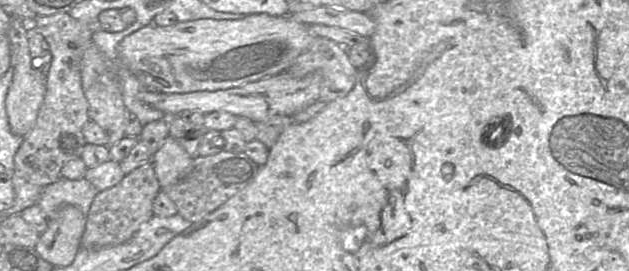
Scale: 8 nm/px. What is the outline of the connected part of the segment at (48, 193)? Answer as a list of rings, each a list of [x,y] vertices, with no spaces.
[[[61,177],[55,183],[42,187],[36,205],[41,208],[49,221],[51,210],[58,210],[68,201],[92,203],[98,193],[98,190],[85,178],[68,180]]]

